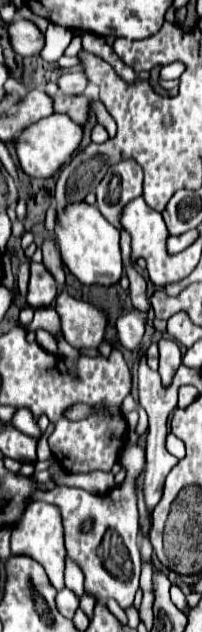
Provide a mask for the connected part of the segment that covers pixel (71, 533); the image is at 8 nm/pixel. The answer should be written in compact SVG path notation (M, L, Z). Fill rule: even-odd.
M130 446L122 454L122 466L126 478L122 484L114 486L106 494L88 494L80 488L56 486L50 492L38 492L38 500L58 506L64 526L68 558L80 566L84 572L84 592L94 596L94 600L116 600L122 610L134 606L134 596L138 592L140 578L140 552L138 552L138 506L136 506L136 480L146 464L144 448ZM86 518L94 518L94 528L88 534L80 532L80 524Z

